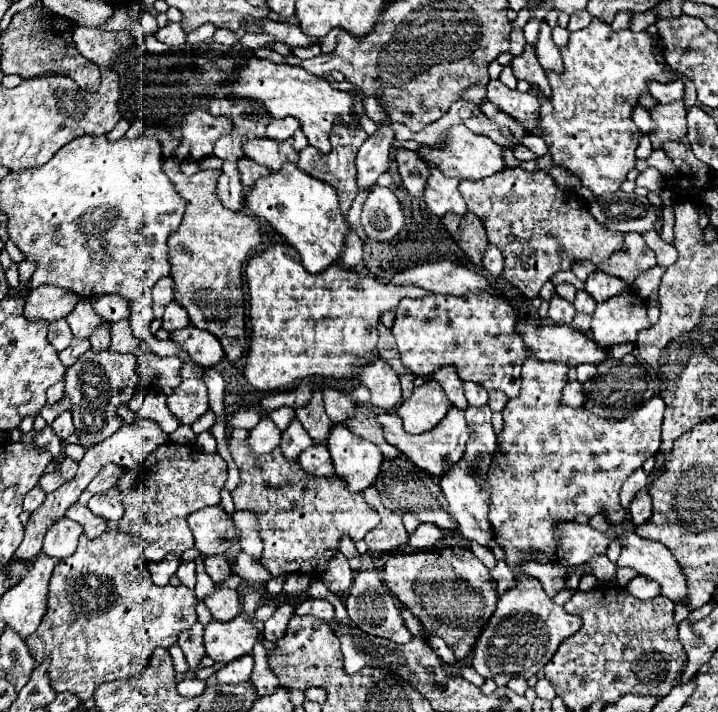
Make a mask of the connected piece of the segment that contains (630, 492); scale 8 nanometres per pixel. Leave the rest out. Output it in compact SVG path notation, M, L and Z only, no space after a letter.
M637 469L625 483L623 483L623 487L621 487L621 505L627 509L629 507L629 503L631 503L631 499L635 497L635 493L637 491L641 491L643 487L647 487L647 473L645 473L645 469Z

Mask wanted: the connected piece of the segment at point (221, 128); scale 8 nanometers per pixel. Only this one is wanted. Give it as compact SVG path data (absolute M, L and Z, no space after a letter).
M195 109L183 115L179 129L181 141L175 149L177 161L199 161L213 153L213 145L223 133L231 133L231 121L227 117L213 117L205 109Z

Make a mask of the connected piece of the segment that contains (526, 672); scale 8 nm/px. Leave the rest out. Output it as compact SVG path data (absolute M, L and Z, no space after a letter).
M517 575L515 587L507 589L499 597L495 613L489 617L485 629L477 637L471 651L471 665L479 675L493 679L499 687L507 685L513 677L529 679L551 661L559 643L573 635L579 627L581 619L553 603L539 579Z

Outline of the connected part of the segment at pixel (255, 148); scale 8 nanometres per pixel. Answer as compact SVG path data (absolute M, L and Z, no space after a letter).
M255 137L243 143L243 151L249 159L269 167L271 171L277 171L285 161L297 161L297 151L291 147L289 139L275 141L269 137Z

